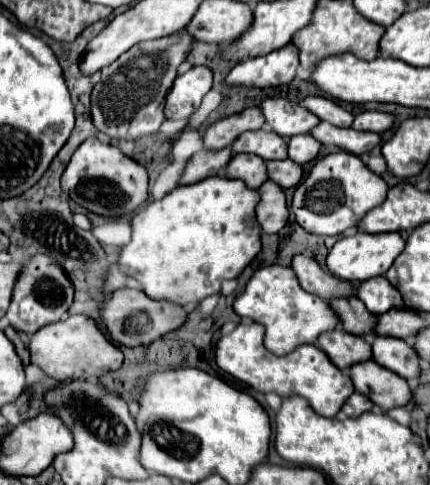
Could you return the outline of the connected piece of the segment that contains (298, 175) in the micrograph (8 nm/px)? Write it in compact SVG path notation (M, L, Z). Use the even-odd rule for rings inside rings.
M290 159L268 161L266 167L268 167L268 177L274 183L278 183L280 187L284 187L284 189L296 187L302 181L302 177L304 177L304 169L298 163L290 161Z

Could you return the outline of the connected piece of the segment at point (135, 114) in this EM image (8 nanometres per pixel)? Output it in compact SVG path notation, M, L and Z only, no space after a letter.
M188 31L160 37L154 41L144 41L144 43L138 43L136 47L128 49L108 67L104 67L100 71L100 81L92 89L92 121L94 121L96 129L100 133L104 133L106 137L114 137L114 139L136 139L142 135L156 133L164 121L164 99L172 87L176 69L182 61L186 61L186 57L192 49L192 43L194 43L194 39L192 39L192 35L188 35Z

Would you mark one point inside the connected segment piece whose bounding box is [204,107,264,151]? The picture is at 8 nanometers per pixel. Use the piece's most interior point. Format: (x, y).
(223, 133)

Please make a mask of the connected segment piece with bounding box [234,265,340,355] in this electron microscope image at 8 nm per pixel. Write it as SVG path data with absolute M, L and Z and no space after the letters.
M282 265L258 269L252 275L252 279L246 283L246 289L242 291L242 295L236 297L234 309L240 317L250 317L256 323L266 327L264 345L268 351L276 355L292 353L296 347L306 343L316 343L316 339L324 331L334 331L336 325L340 323L336 319L336 313L330 311L328 301L320 299L318 295L308 295L300 287L294 271Z

